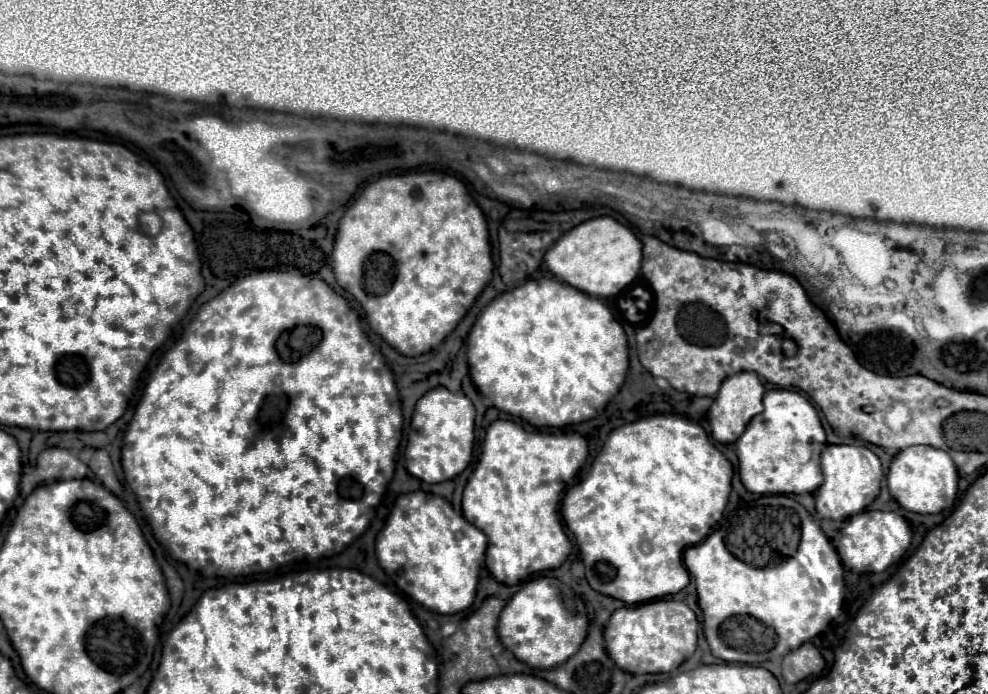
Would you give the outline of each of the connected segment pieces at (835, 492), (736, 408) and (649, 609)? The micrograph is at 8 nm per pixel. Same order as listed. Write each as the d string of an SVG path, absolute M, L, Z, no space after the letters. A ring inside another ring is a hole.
M826 445L826 449L822 451L822 473L824 483L814 493L814 499L816 499L816 511L824 519L846 519L864 511L878 497L881 481L885 478L880 459L864 445Z
M742 371L738 375L732 375L730 379L726 379L726 383L722 383L716 401L710 407L708 419L712 425L712 437L720 443L736 443L738 437L742 435L742 431L746 429L748 421L762 413L764 405L762 405L762 397L764 397L764 385L760 381L760 377L752 371Z
M672 599L650 601L634 607L622 607L612 613L606 629L604 641L610 659L628 673L670 673L696 649L698 621L694 611Z

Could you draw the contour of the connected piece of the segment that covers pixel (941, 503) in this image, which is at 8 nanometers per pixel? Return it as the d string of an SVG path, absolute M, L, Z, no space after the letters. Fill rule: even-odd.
M912 445L902 449L890 463L888 469L888 489L890 495L912 513L940 513L950 509L956 501L958 491L958 471L950 455L942 449L930 445Z

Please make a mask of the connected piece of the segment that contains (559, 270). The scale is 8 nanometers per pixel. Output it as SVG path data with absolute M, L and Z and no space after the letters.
M596 217L570 229L544 259L546 267L564 283L576 287L592 297L616 297L626 289L640 273L642 267L642 243L624 225L612 217Z

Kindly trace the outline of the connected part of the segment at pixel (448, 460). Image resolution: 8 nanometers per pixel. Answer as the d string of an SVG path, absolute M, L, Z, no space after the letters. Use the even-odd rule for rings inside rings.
M436 387L418 399L406 445L406 469L426 481L442 483L460 475L473 460L475 409L462 393L452 393L446 387Z

